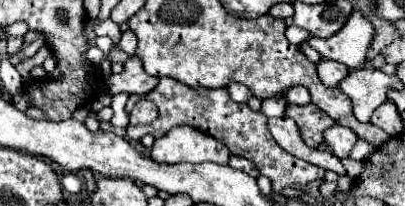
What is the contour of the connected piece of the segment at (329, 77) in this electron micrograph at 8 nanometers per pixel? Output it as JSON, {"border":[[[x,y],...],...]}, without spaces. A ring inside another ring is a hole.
{"border":[[[321,59],[317,63],[317,73],[325,87],[339,87],[341,79],[345,79],[345,75],[349,75],[349,69],[343,63]]]}

